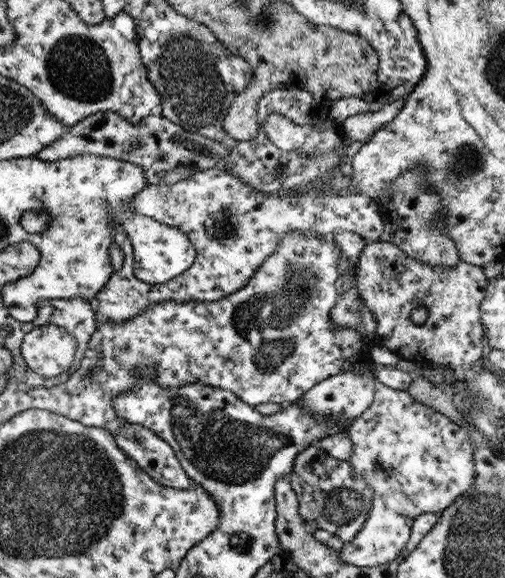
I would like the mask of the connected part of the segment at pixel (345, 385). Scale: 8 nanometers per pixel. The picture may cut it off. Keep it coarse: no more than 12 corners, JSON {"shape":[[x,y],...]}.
{"shape":[[334,374],[302,395],[314,416],[348,427],[369,410],[372,376]]}

